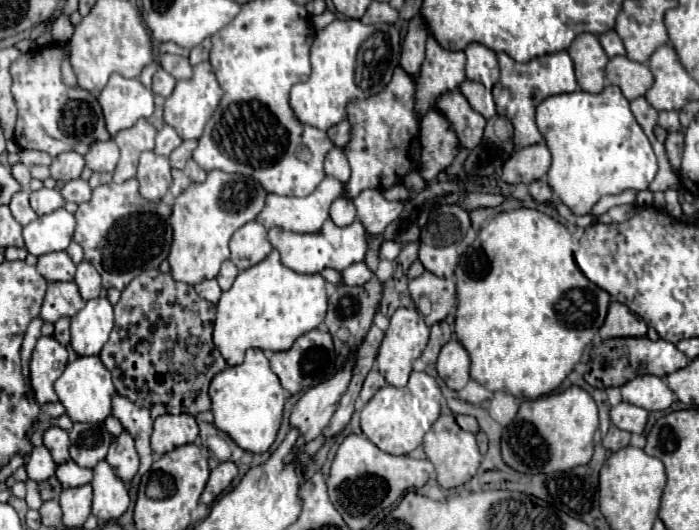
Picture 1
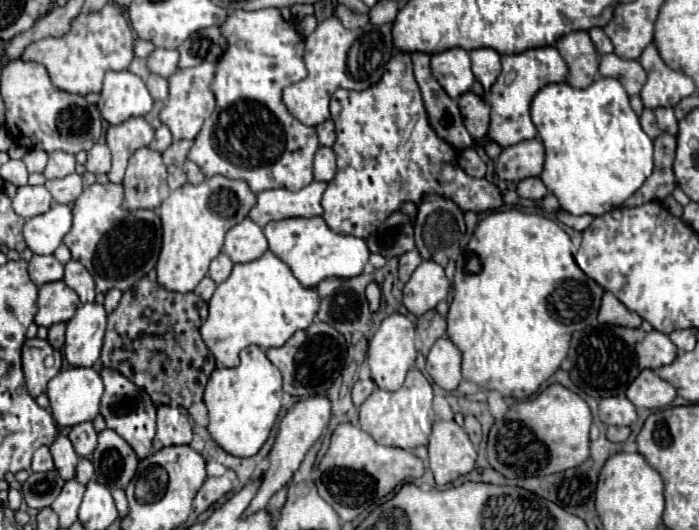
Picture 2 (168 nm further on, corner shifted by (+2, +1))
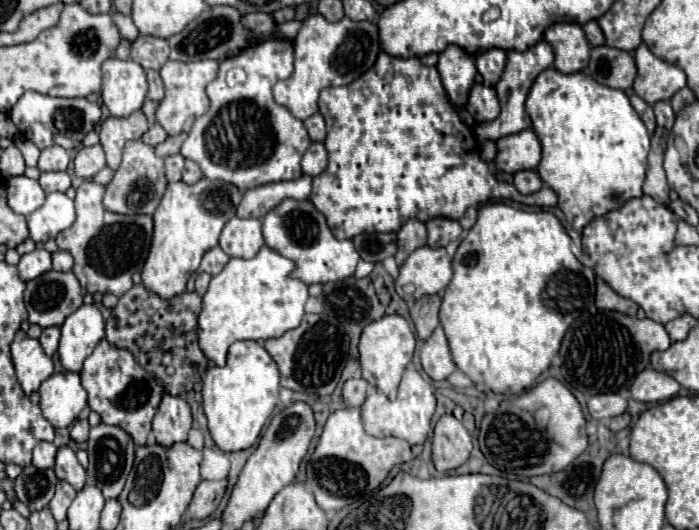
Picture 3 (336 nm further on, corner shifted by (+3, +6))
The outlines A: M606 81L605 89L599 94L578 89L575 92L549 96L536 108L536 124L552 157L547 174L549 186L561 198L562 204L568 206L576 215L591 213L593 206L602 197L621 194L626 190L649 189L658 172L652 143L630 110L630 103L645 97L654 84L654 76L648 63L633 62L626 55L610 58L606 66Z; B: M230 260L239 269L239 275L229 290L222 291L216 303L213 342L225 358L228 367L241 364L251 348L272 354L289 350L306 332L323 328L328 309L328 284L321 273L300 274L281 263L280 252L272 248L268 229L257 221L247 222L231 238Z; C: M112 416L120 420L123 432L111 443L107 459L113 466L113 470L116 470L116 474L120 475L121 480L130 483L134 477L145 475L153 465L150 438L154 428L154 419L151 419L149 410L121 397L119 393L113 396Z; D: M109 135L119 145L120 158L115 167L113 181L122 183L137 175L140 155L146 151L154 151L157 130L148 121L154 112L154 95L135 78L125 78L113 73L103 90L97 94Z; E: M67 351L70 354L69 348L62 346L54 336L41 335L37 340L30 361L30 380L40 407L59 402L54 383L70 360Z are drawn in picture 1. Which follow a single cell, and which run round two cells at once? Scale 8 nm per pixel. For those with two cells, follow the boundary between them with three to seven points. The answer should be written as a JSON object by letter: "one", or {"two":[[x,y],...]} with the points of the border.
{"A":{"two":[[607,84],[616,85],[630,102]]},"B":{"two":[[274,249],[255,265],[239,271]]},"C":{"two":[[123,429],[132,438],[139,458],[138,475]]},"D":{"two":[[147,119],[141,117],[128,128],[122,129],[114,137]]},"E":"one"}

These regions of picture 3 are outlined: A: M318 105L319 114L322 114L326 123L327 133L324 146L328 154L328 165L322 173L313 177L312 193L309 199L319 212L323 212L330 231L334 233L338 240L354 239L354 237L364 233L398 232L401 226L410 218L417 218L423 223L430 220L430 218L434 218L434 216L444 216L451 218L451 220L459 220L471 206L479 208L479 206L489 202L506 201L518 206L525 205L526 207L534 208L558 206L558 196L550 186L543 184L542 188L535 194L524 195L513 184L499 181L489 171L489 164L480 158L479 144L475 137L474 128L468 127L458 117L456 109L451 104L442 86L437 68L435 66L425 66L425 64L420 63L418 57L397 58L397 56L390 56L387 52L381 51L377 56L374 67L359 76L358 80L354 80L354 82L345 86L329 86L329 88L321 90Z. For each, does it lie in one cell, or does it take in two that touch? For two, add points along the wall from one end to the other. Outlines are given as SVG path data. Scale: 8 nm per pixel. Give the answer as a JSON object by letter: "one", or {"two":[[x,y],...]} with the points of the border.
{"A":"one"}

